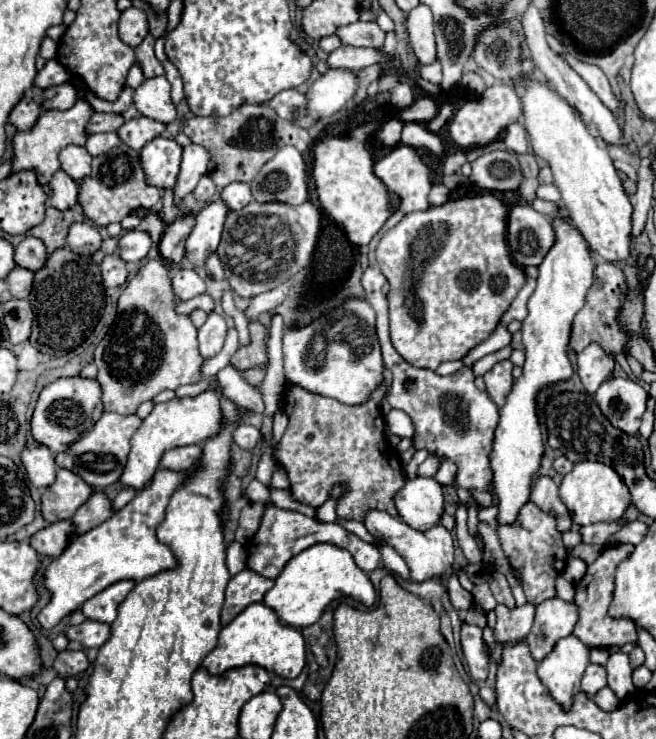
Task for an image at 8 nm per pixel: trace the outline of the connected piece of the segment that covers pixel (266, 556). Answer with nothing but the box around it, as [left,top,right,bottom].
[246,506,380,580]

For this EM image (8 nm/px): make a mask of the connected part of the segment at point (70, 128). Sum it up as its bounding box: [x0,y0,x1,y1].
[12,100,92,186]

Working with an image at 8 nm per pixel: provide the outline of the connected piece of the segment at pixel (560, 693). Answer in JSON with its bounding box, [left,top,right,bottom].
[538,634,590,706]

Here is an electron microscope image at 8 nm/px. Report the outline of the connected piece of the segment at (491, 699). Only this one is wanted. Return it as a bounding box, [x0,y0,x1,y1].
[480,662,496,708]

